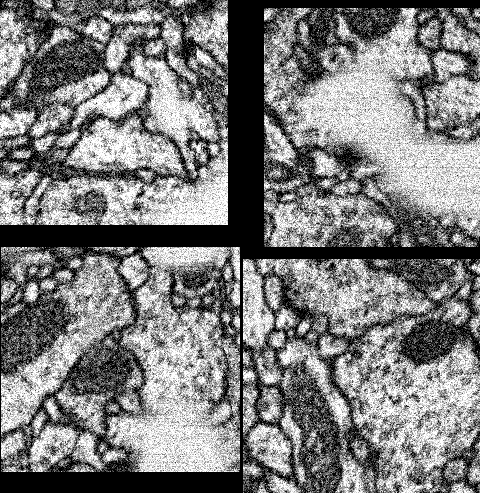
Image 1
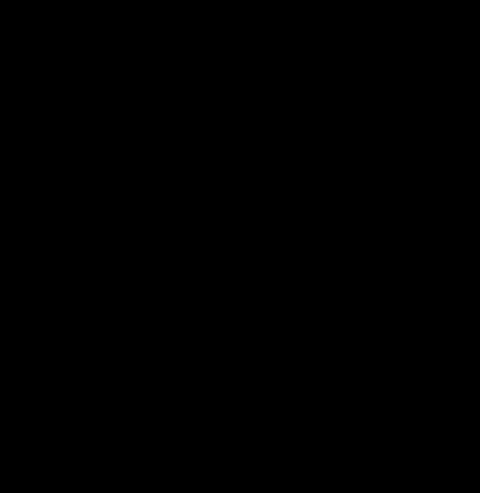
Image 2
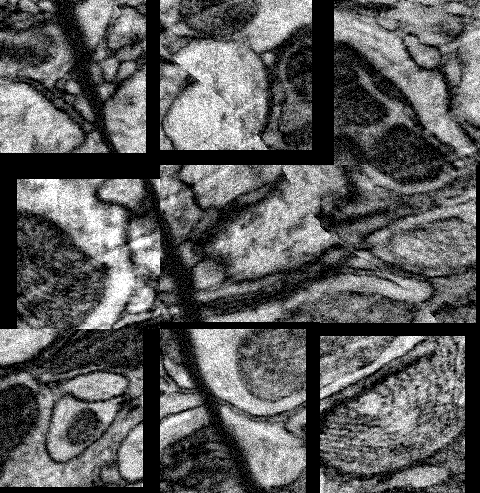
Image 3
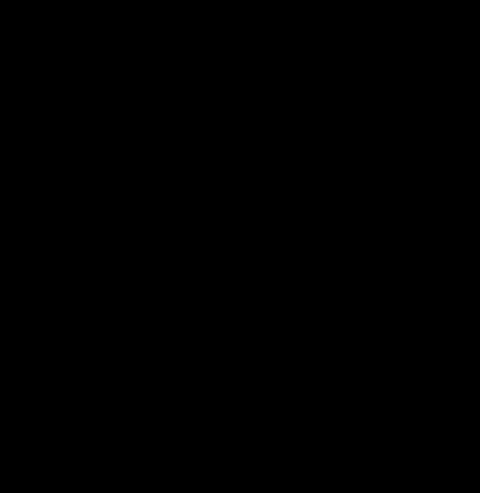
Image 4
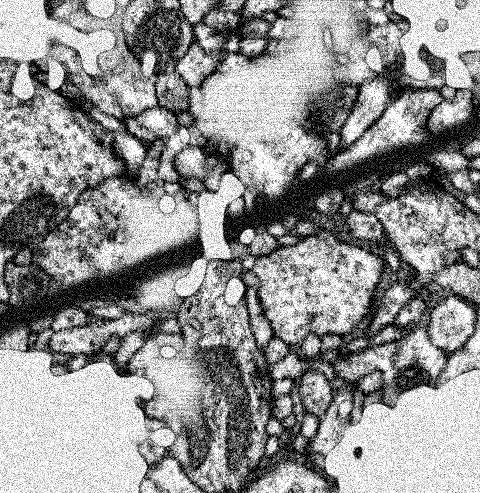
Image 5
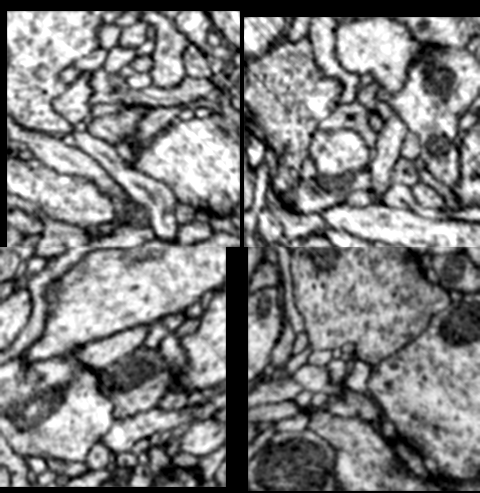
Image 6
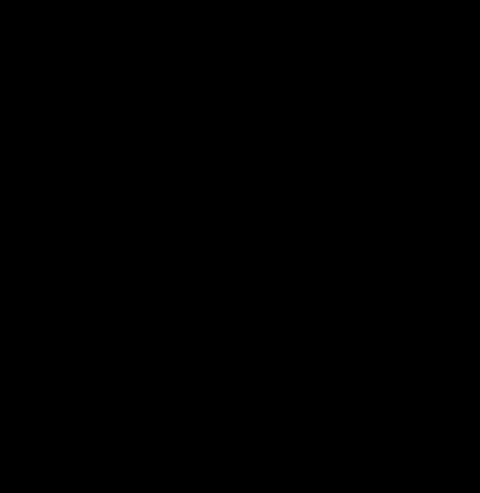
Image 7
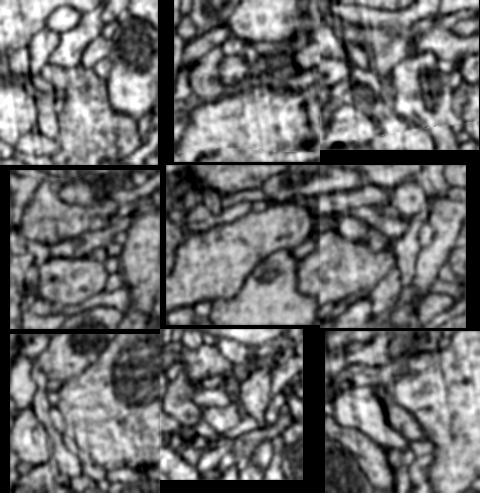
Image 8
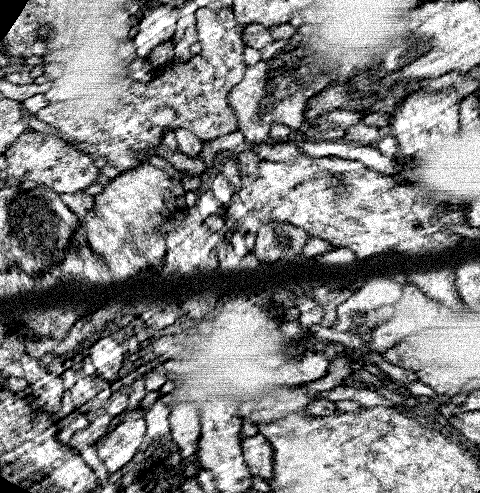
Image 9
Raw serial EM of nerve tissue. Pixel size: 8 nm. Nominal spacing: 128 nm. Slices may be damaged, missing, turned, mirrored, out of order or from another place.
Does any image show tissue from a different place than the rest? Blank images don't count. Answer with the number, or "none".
3

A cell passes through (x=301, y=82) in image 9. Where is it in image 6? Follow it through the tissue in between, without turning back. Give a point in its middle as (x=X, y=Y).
(x=169, y=72)

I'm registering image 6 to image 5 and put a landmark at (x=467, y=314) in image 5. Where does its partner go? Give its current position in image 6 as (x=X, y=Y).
(x=41, y=122)

